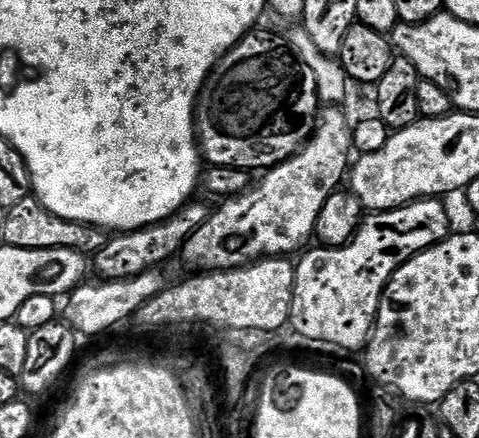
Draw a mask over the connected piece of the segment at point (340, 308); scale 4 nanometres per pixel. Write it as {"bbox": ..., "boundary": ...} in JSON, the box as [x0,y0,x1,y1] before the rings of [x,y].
{"bbox":[289,198,451,352],"boundary":[[[431,198],[413,200],[402,208],[367,215],[359,224],[358,233],[338,248],[314,246],[303,251],[302,261],[297,261],[294,269],[289,327],[306,342],[319,340],[350,352],[365,349],[378,316],[380,298],[392,274],[396,274],[404,262],[449,235],[451,231],[443,201]]]}

